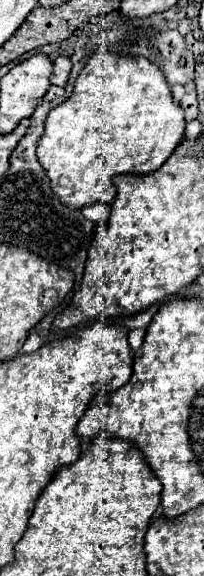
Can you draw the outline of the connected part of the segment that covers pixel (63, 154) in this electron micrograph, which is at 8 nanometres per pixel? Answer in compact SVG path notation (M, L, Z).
M97 51L89 61L87 65L83 67L81 75L77 77L77 83L75 83L75 89L73 89L73 95L63 101L61 105L57 105L55 109L51 109L51 113L47 115L45 119L45 133L41 135L39 143L37 143L37 159L39 163L43 165L49 181L51 181L51 191L59 197L59 201L63 201L63 205L67 205L69 209L83 209L91 203L97 203L97 201L103 201L103 203L113 203L115 199L115 187L113 187L113 177L115 175L147 175L147 173L153 173L155 169L159 169L167 157L171 157L171 153L177 149L177 145L181 143L183 139L183 131L185 131L185 117L183 117L183 109L179 105L173 103L173 97L171 97L171 91L169 91L169 85L161 73L159 67L155 67L151 61L143 59L143 57L121 57L121 55L113 55L113 53L107 53L107 51Z

